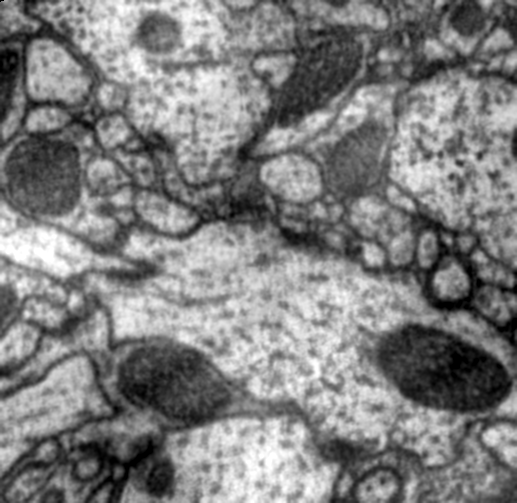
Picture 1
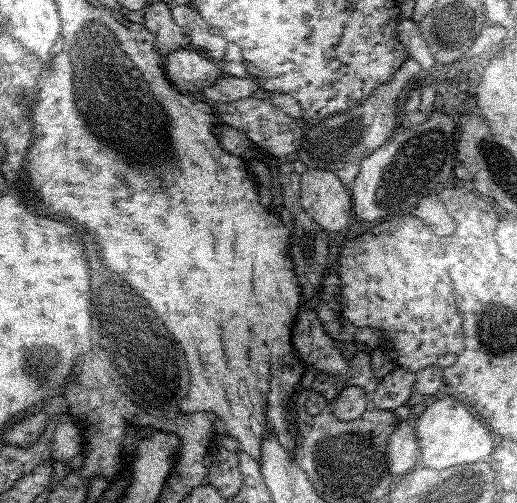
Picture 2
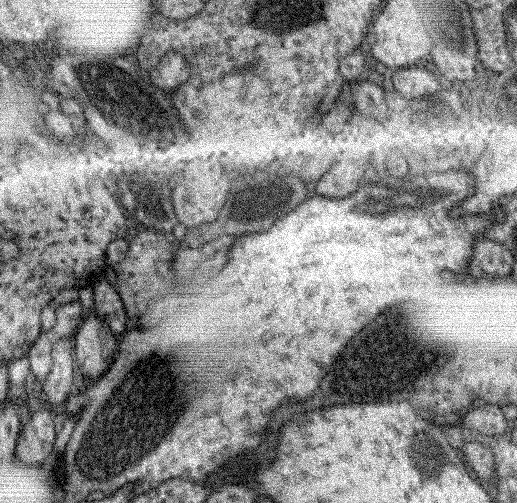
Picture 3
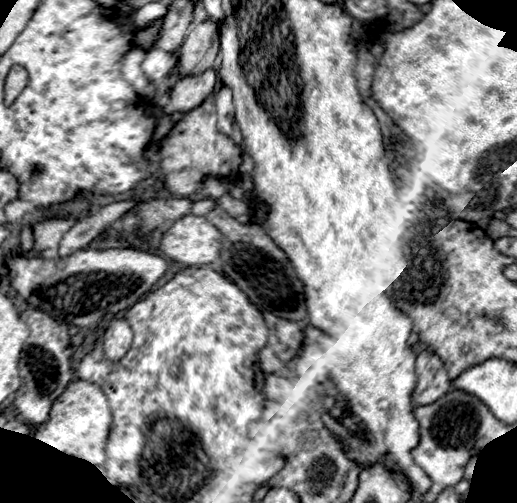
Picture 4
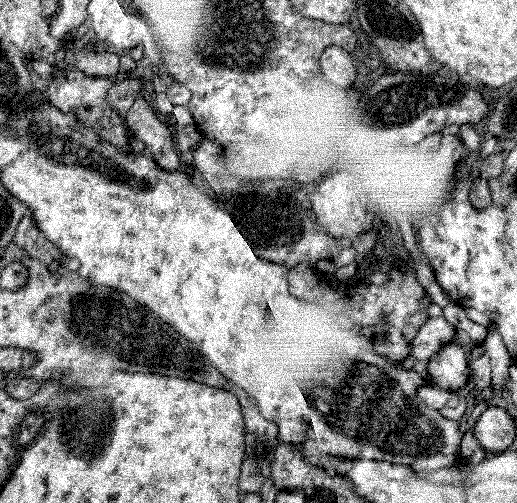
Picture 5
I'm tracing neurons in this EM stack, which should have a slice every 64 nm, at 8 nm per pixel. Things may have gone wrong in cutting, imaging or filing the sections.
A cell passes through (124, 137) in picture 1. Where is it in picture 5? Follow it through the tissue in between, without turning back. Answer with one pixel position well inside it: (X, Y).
(121, 94)

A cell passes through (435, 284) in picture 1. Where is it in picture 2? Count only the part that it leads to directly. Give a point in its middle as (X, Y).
(188, 69)

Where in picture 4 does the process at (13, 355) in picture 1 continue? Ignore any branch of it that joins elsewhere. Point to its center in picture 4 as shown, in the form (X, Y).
(511, 394)

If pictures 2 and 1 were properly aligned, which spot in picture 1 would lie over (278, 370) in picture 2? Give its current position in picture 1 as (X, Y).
(139, 246)

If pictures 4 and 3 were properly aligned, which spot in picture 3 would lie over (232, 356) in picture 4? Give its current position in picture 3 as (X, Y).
(287, 112)

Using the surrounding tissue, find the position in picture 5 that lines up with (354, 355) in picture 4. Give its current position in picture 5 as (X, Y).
(122, 223)

